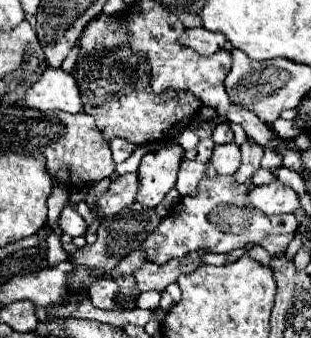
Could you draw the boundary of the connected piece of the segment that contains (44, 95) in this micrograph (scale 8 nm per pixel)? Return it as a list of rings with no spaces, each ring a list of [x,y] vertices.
[[[46,69],[42,77],[26,91],[26,97],[16,103],[20,109],[38,109],[38,111],[66,111],[80,113],[82,99],[76,85],[76,79],[62,69]]]

